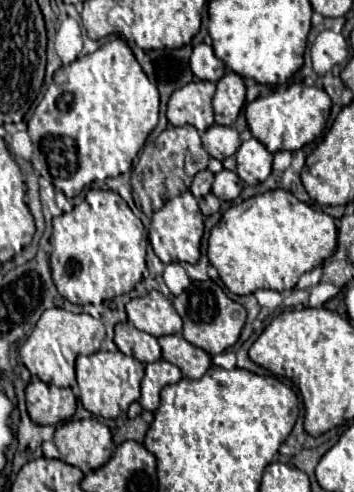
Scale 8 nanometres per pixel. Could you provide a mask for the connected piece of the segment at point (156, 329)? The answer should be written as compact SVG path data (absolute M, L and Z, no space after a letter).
M150 290L140 298L132 298L126 304L126 314L138 330L144 330L156 338L182 332L182 320L178 312L158 290Z

